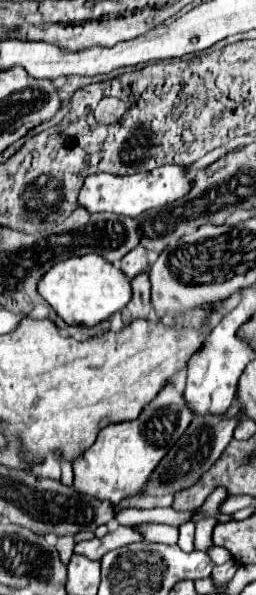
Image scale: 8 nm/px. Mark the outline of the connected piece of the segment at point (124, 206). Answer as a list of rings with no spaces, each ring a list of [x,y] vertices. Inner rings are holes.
[[[162,165],[146,173],[134,173],[134,175],[124,175],[124,177],[114,177],[108,173],[98,173],[90,175],[80,191],[80,205],[88,209],[90,213],[100,213],[100,211],[110,211],[126,217],[136,217],[148,209],[164,207],[170,205],[176,199],[182,199],[188,195],[192,189],[192,179],[186,173],[186,167],[182,165]]]

